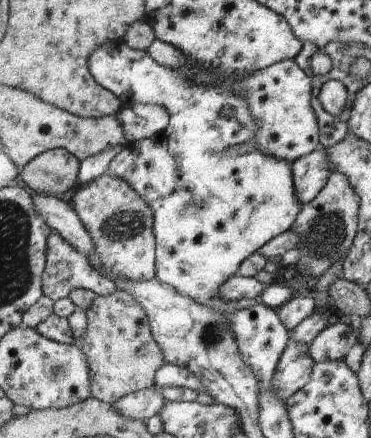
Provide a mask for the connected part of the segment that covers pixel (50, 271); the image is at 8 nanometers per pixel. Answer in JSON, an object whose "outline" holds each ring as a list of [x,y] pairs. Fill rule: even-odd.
{"outline":[[[53,231],[49,237],[49,251],[47,253],[46,271],[43,278],[44,293],[57,302],[65,299],[74,289],[90,289],[97,295],[114,295],[118,285],[107,275],[104,276],[81,251],[78,251],[69,241]]]}

